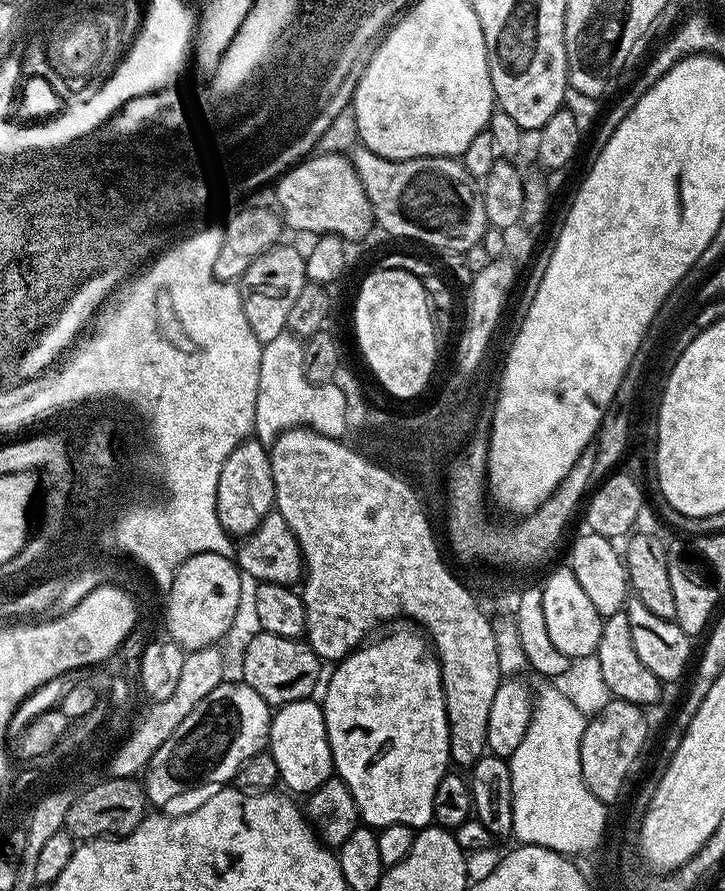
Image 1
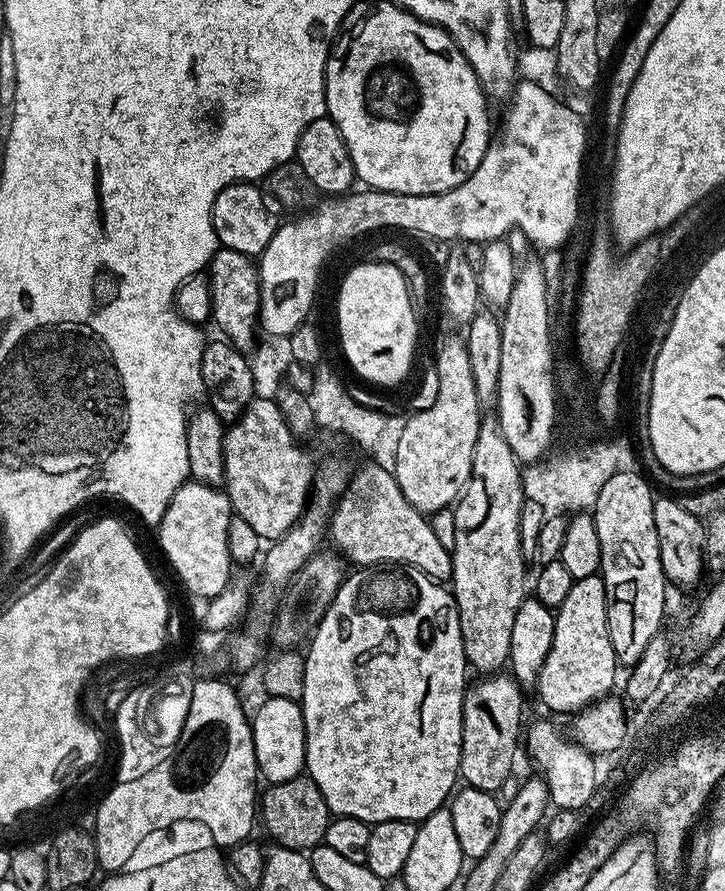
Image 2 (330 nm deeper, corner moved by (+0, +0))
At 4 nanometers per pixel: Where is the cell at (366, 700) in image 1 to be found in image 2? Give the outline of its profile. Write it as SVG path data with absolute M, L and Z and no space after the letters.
M409 564L360 566L355 571L353 576L351 573L340 583L340 589L330 602L316 631L312 633L306 648L304 657L306 686L302 701L306 730L306 758L304 759L306 772L312 777L318 790L322 790L322 798L326 798L326 806L333 817L358 818L370 826L387 820L419 822L437 812L439 808L445 807L446 801L453 795L458 784L462 746L462 706L466 691L466 683L464 684L466 661L456 602L451 591L443 583L431 580L429 576L422 574L422 570L411 568Z

